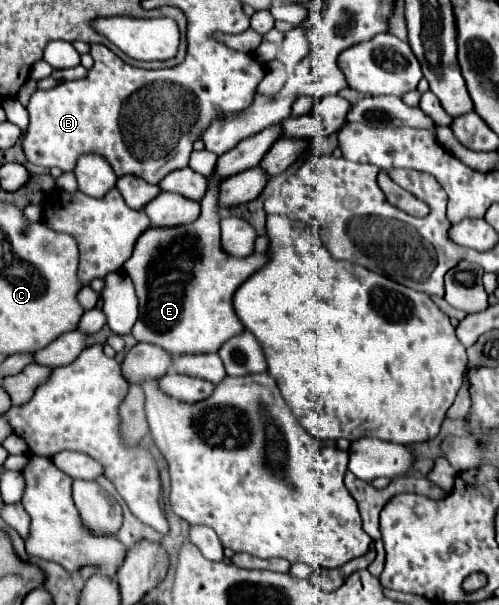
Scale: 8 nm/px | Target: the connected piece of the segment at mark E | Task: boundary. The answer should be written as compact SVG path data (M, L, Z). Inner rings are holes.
M213 179L201 201L199 219L173 229L147 229L137 239L133 255L123 265L139 297L139 319L131 335L175 357L187 353L215 353L227 339L243 331L233 311L233 293L267 261L267 255L237 259L221 249L215 199L217 187L219 179Z

